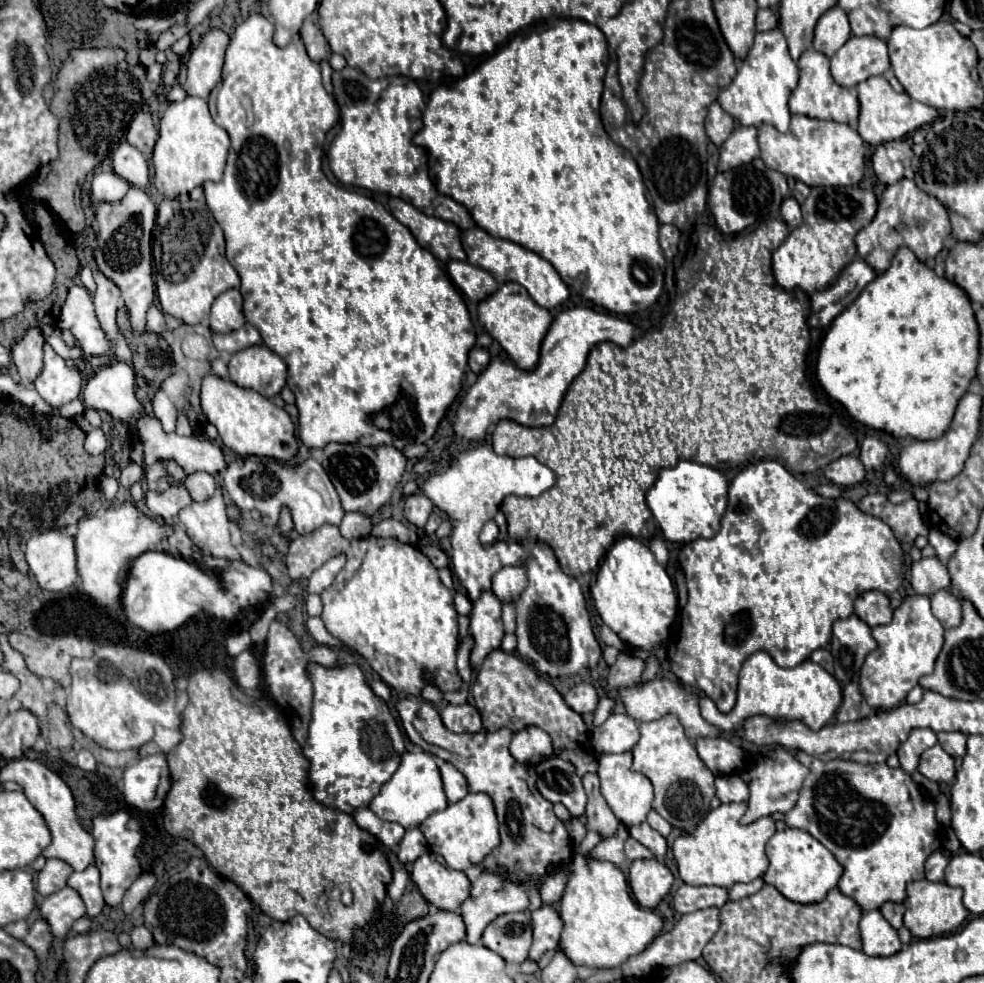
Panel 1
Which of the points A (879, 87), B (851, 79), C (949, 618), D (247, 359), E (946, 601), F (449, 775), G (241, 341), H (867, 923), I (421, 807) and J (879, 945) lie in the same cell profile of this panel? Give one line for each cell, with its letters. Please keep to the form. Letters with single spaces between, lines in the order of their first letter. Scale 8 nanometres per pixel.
A
B
C E
D
F
G
H J
I

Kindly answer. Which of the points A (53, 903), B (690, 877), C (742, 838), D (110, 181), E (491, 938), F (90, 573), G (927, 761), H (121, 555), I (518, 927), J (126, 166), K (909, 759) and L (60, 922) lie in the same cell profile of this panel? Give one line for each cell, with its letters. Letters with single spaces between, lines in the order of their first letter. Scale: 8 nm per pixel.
A L
B C
D
E I
F H
G
J
K

